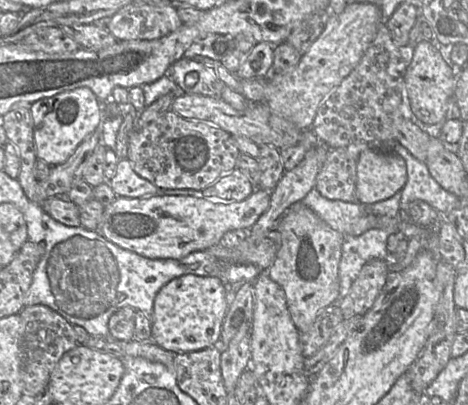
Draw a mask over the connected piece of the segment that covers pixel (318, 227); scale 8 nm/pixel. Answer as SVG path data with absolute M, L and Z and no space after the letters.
M302 202L291 207L276 229L281 234L281 247L267 274L283 289L291 320L302 334L310 329L321 311L339 298L338 268L345 235L332 229Z

